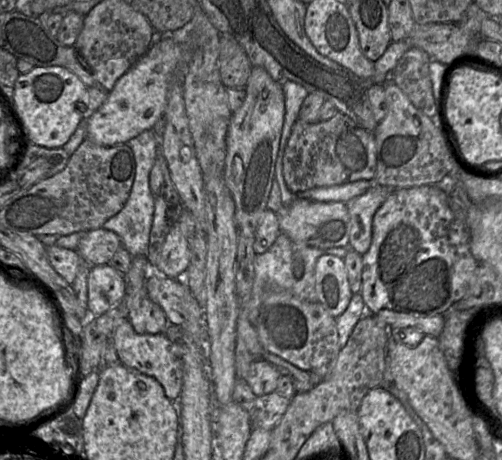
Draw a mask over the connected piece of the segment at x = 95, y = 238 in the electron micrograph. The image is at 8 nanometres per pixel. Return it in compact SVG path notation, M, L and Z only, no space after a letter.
M99 228L85 232L77 252L89 265L108 264L115 252L122 247L120 237L113 231Z

